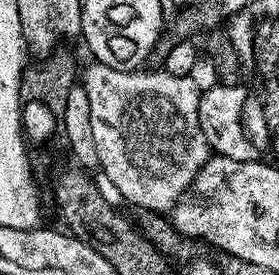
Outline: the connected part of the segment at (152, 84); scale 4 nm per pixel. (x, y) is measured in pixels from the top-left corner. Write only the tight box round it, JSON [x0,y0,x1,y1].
[86,66,210,213]

